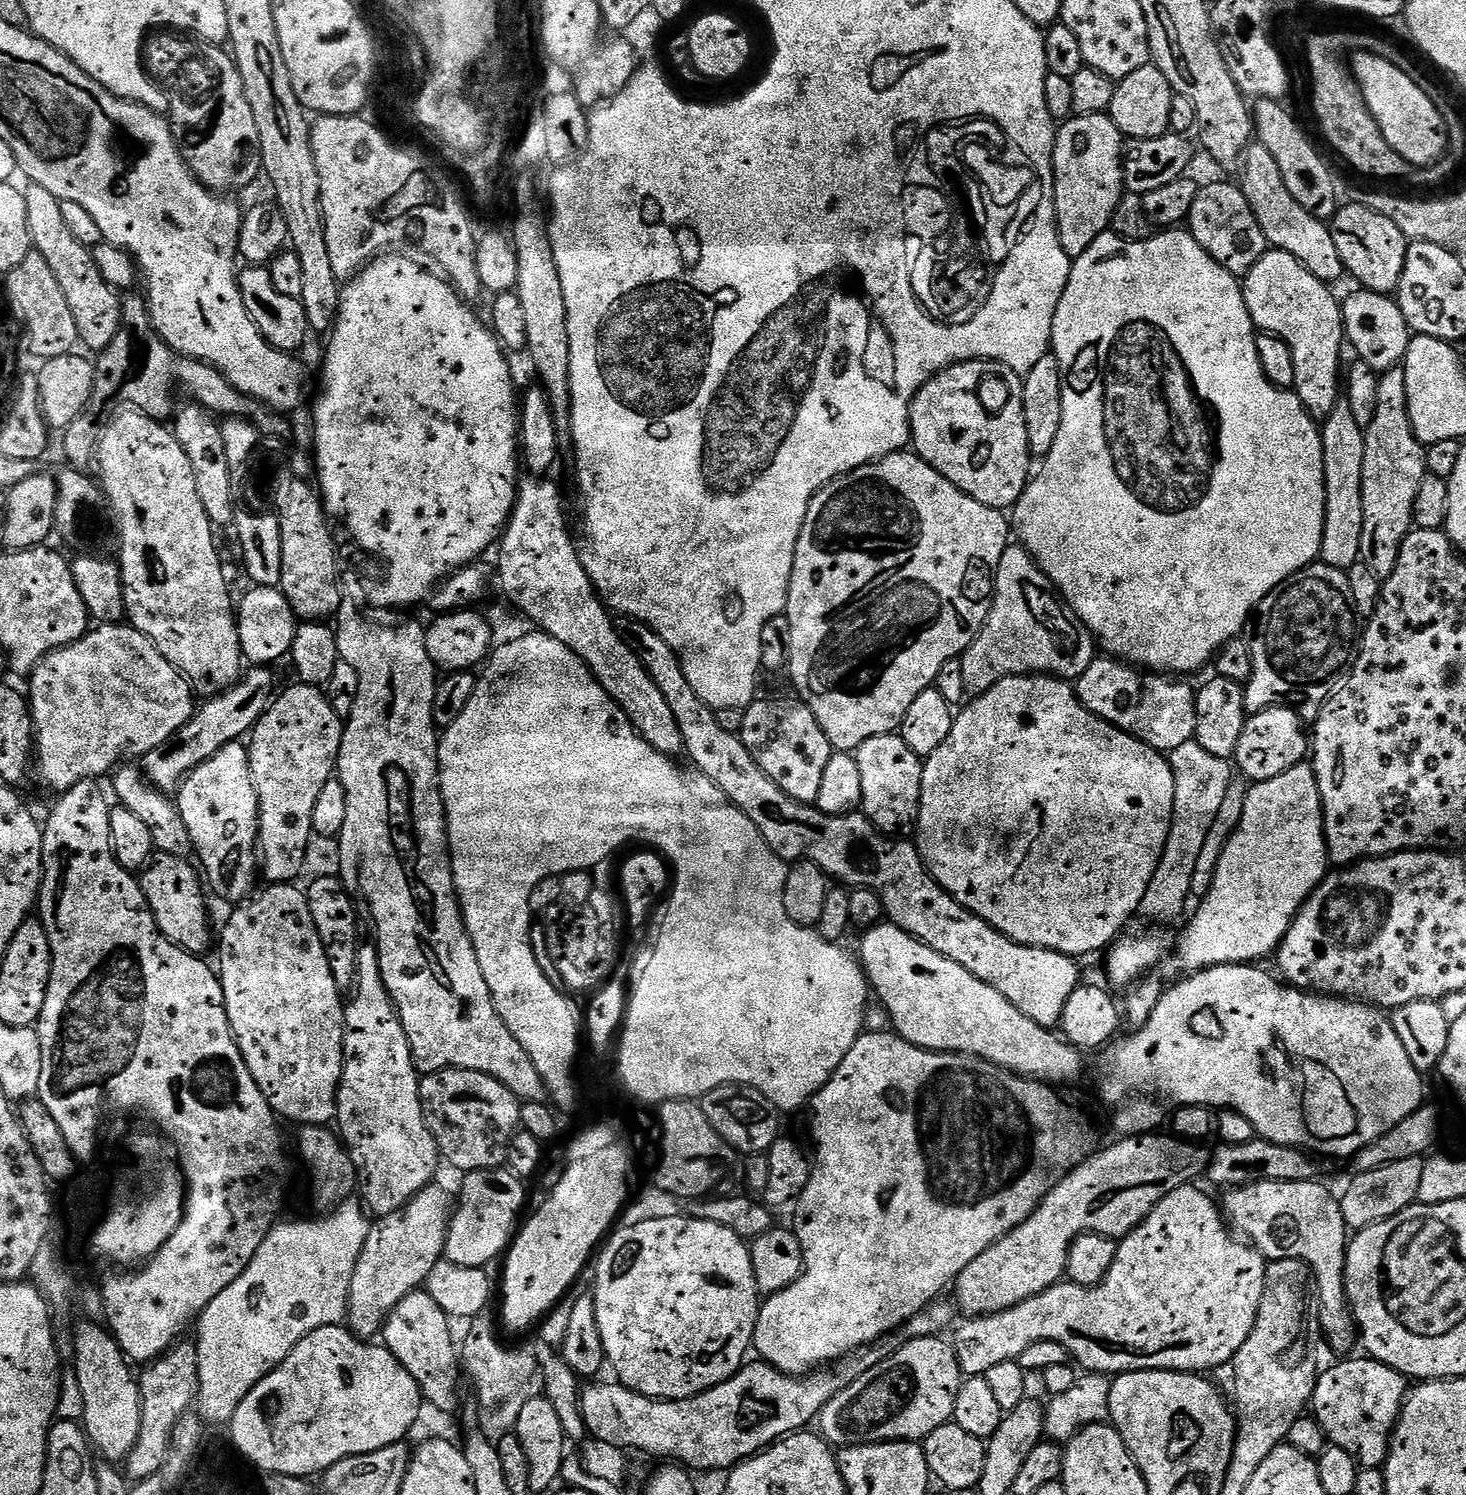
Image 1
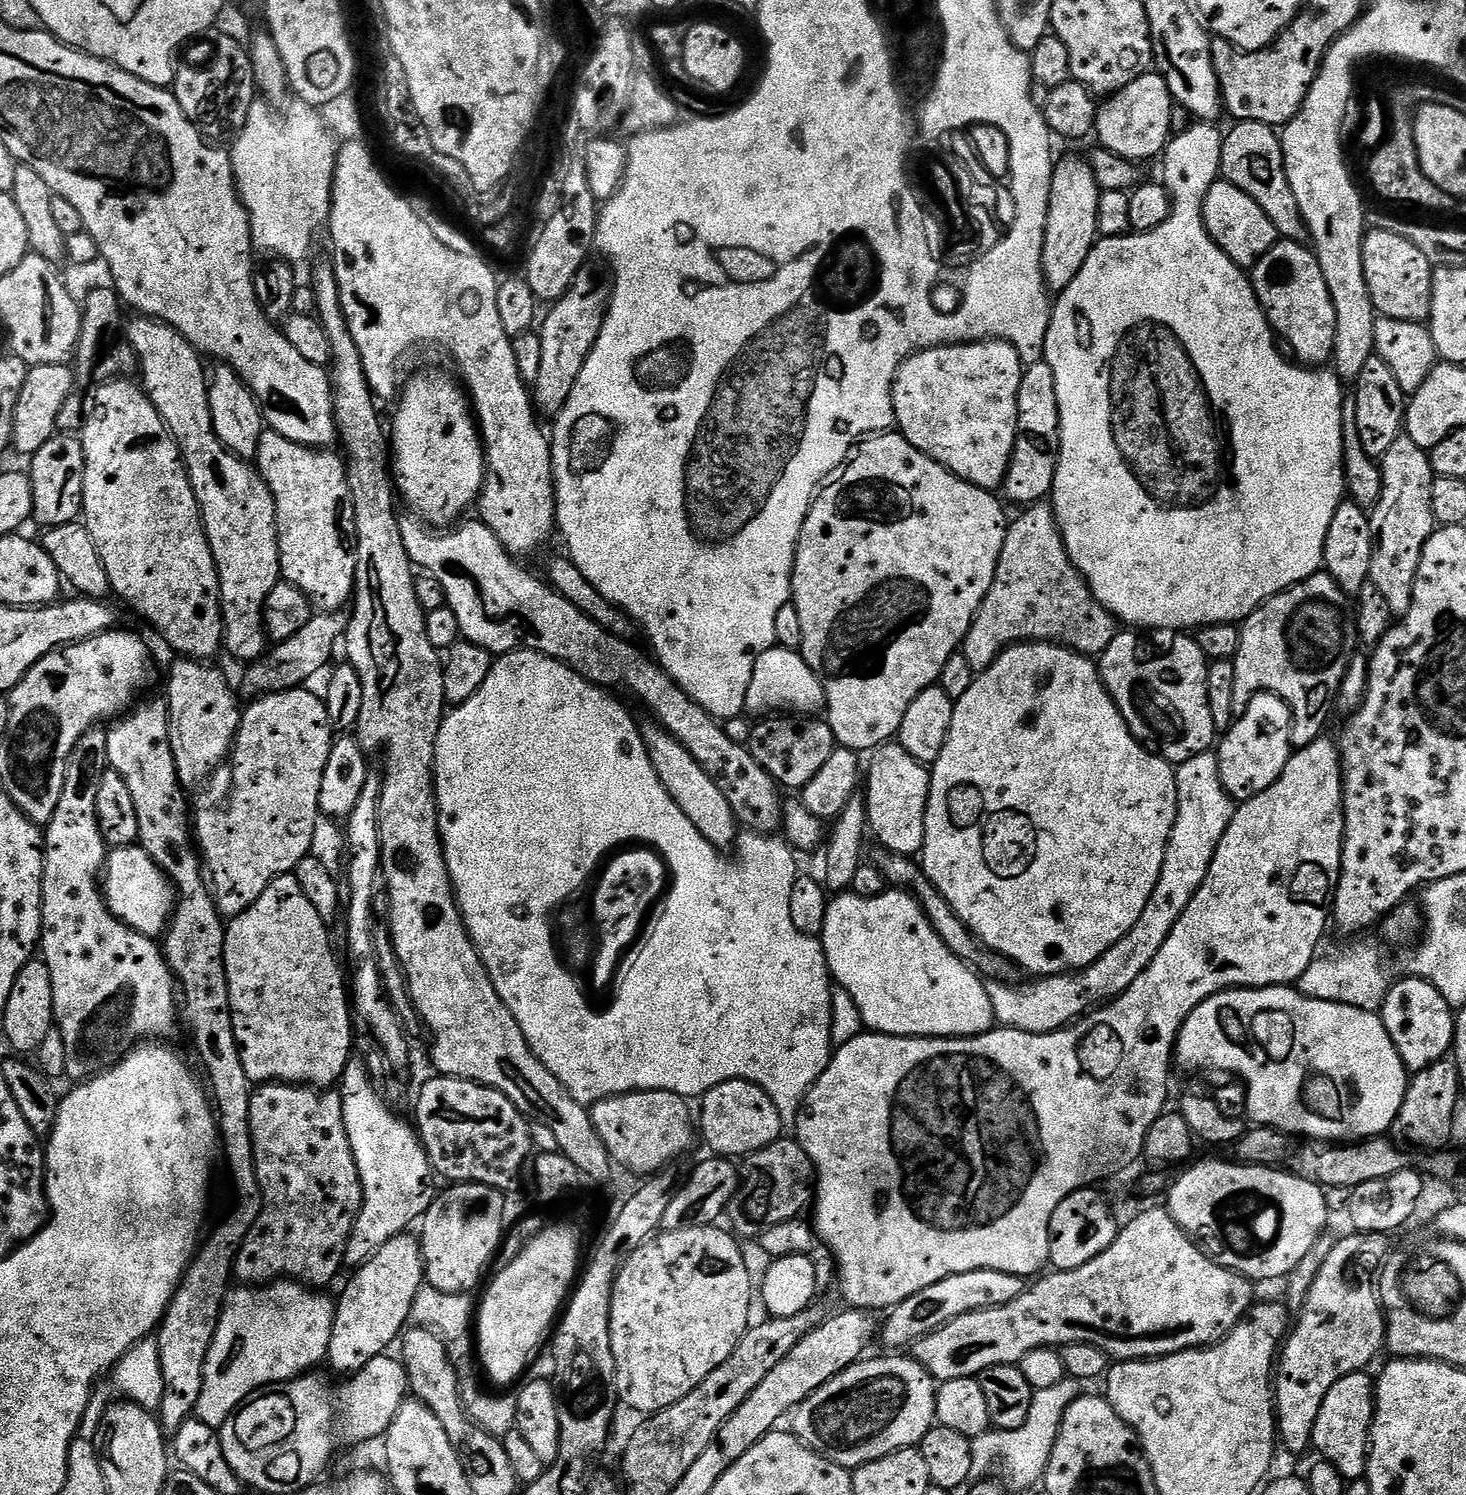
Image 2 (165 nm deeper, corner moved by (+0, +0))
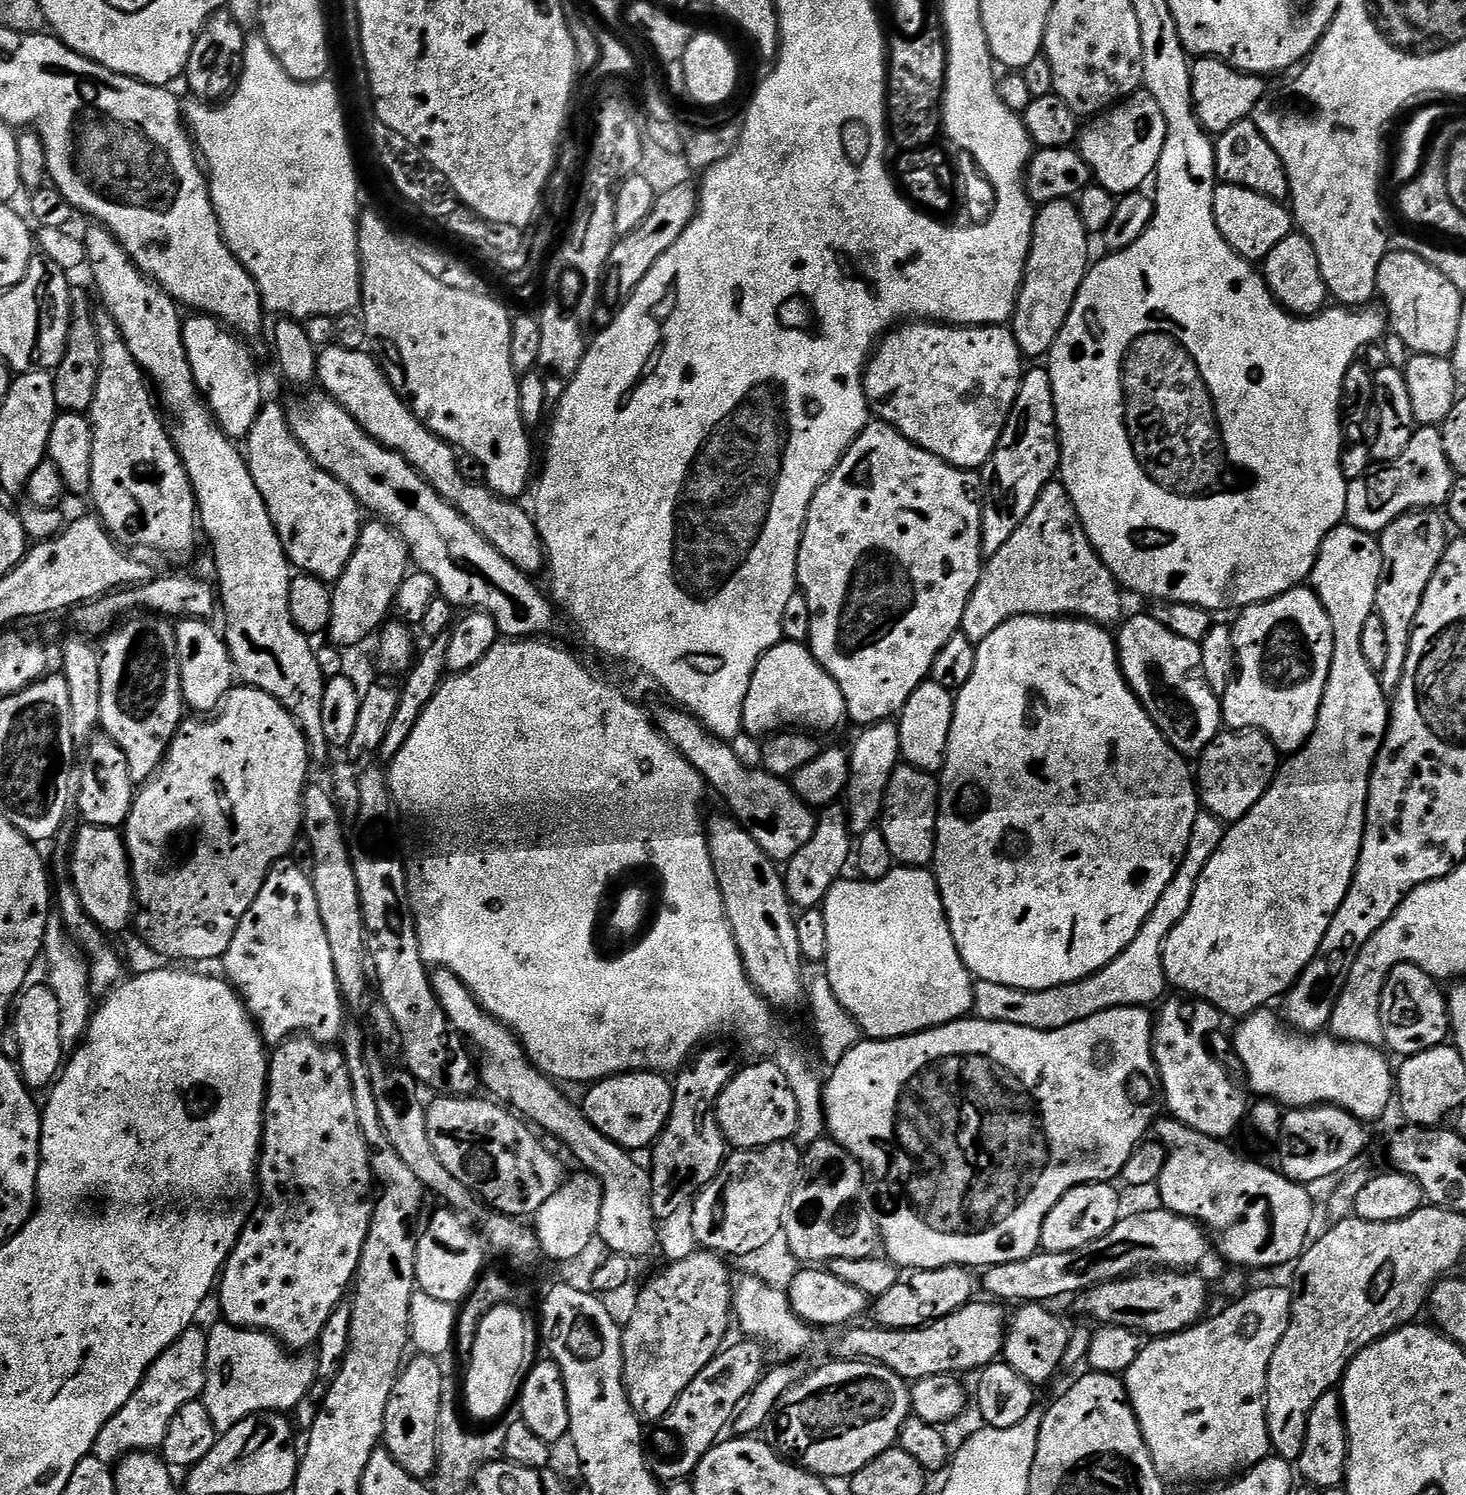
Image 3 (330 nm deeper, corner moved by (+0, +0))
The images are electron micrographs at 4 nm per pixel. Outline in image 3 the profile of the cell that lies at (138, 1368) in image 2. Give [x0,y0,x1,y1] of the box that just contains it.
[92,1328,208,1465]

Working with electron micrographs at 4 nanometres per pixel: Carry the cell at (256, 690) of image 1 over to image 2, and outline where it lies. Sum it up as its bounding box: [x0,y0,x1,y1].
[244,611,348,694]

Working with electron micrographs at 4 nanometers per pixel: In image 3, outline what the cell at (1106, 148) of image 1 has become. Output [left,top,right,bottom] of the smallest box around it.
[1010,200,1090,357]

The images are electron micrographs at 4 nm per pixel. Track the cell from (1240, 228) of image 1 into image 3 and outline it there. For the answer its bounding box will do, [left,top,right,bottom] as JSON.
[1214,183,1294,262]

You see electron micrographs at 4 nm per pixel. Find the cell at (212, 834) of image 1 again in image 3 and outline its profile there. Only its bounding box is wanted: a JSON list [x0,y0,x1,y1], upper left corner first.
[175,618,234,713]

